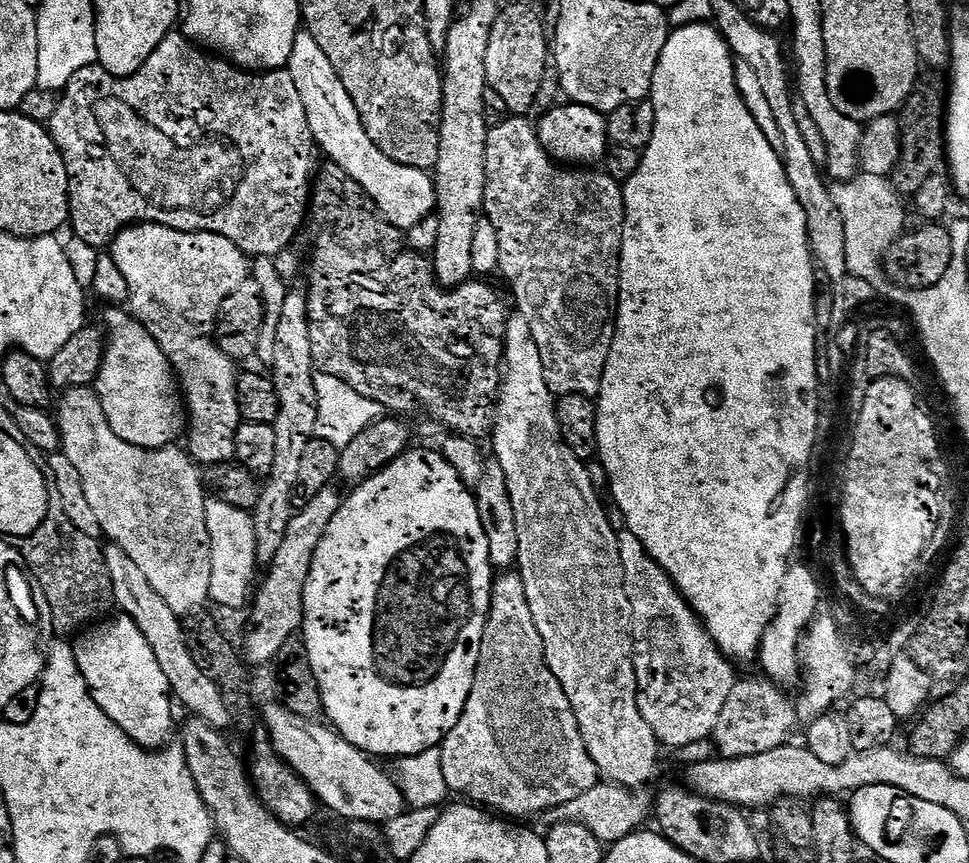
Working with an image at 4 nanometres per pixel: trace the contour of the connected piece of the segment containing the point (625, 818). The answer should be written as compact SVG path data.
M601 782L595 784L590 790L586 790L586 794L582 794L582 798L574 798L574 802L566 802L557 808L551 808L546 814L546 820L550 823L556 824L559 820L569 820L572 824L580 824L579 826L583 831L591 834L593 841L599 842L601 840L604 846L611 846L619 842L622 838L626 838L631 832L639 832L645 827L644 824L649 823L650 817L654 812L654 800L650 795L647 796L647 791L637 790L634 788L624 788L621 784L610 784Z

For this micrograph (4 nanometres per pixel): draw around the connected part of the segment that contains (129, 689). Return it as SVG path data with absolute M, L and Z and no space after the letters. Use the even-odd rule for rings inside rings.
M115 615L85 627L75 637L72 653L76 666L94 702L98 702L104 713L141 748L159 750L165 747L164 739L172 732L174 700L166 674L162 674L162 666L158 666L146 634L138 630L129 616Z

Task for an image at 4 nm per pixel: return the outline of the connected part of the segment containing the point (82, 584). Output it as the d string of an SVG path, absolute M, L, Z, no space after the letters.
M57 497L49 499L48 514L40 526L31 535L19 541L19 549L26 556L26 564L34 576L42 594L45 607L48 609L49 623L60 632L79 631L90 621L99 619L107 613L107 606L113 603L112 583L109 578L109 570L105 564L104 551L101 543L90 536L79 532L73 526L70 518L67 518L63 509L62 500Z

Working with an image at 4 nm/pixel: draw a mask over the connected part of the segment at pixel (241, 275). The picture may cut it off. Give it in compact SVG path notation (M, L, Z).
M151 222L130 224L127 228L119 229L110 241L110 255L128 287L127 307L140 321L140 325L151 334L154 342L158 342L162 354L176 373L178 387L186 405L188 455L200 466L229 463L236 453L236 431L242 423L240 401L236 395L237 361L218 346L210 335L210 329L218 319L222 301L231 292L238 291L249 279L249 257L244 255L241 248L234 246L230 238L222 238L213 232L183 232Z

